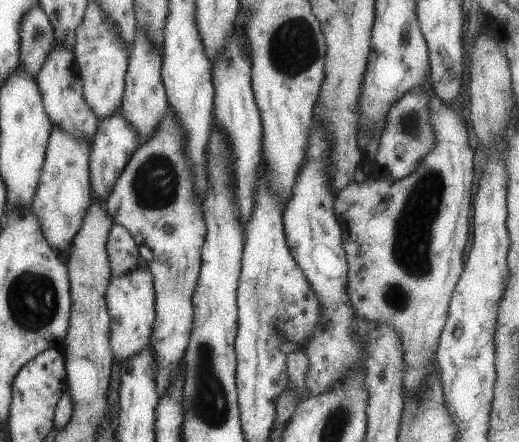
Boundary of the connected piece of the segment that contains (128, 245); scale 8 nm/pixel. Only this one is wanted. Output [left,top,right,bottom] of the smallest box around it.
[105,224,140,278]

